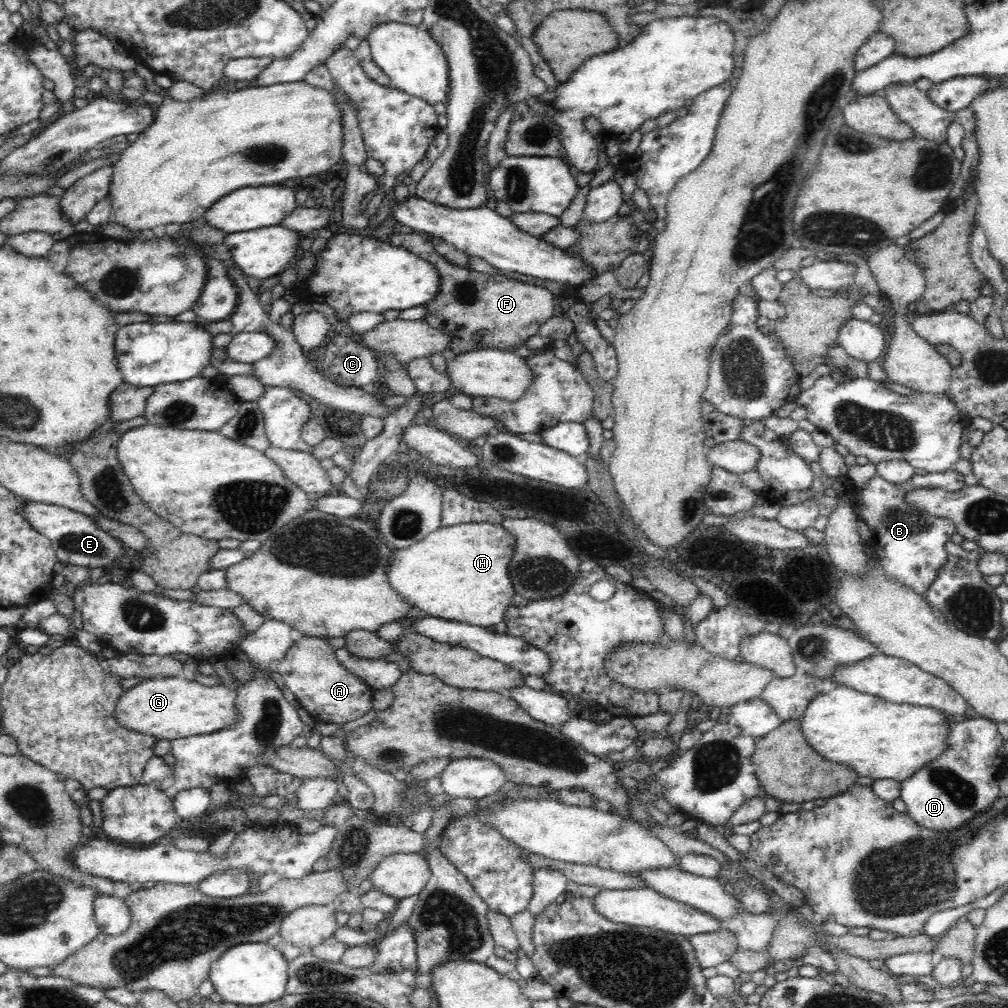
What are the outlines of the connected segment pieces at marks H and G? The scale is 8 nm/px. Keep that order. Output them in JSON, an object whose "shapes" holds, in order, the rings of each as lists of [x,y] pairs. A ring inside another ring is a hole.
{"shapes":[[[[500,523],[444,526],[408,548],[392,552],[387,577],[392,589],[422,614],[490,629],[506,617],[516,593],[508,564],[518,539]]],[[[164,676],[141,681],[119,698],[116,716],[132,731],[144,731],[158,739],[176,740],[210,735],[234,726],[240,718],[236,707],[238,691],[222,685],[205,686],[182,676]]]]}

